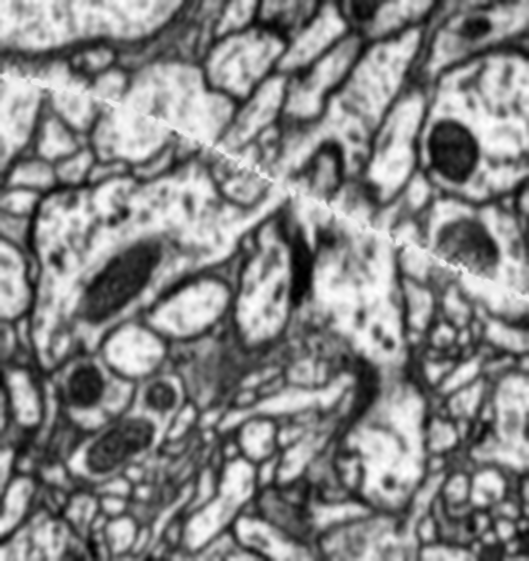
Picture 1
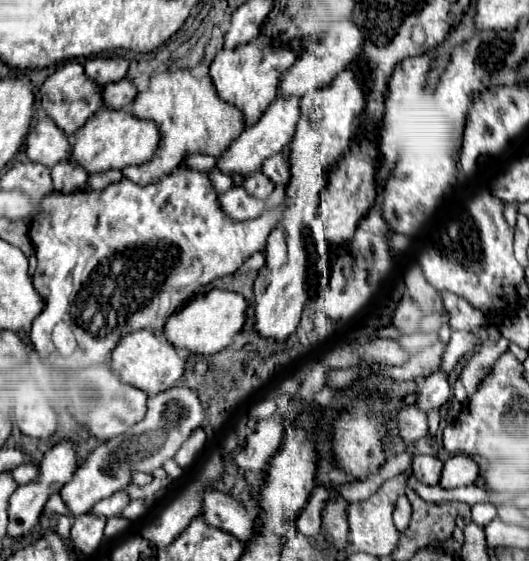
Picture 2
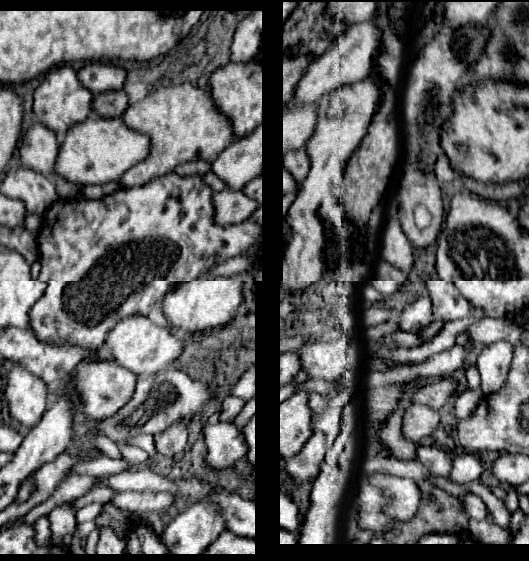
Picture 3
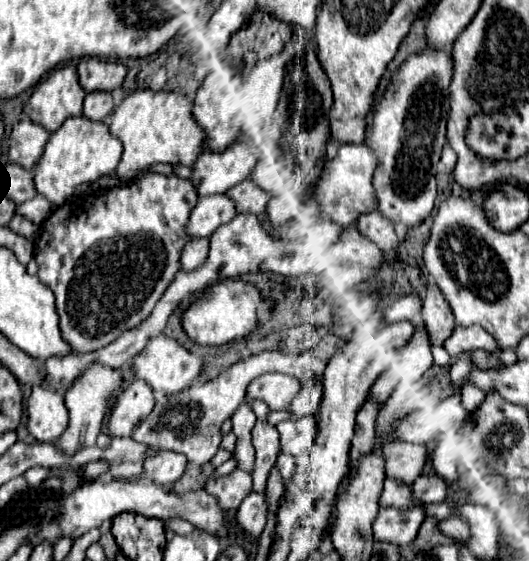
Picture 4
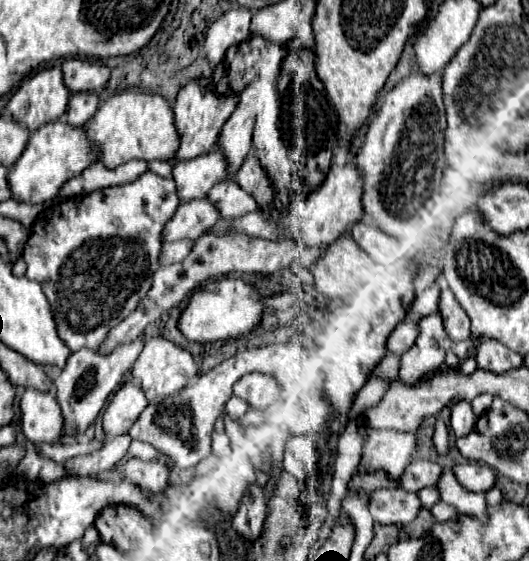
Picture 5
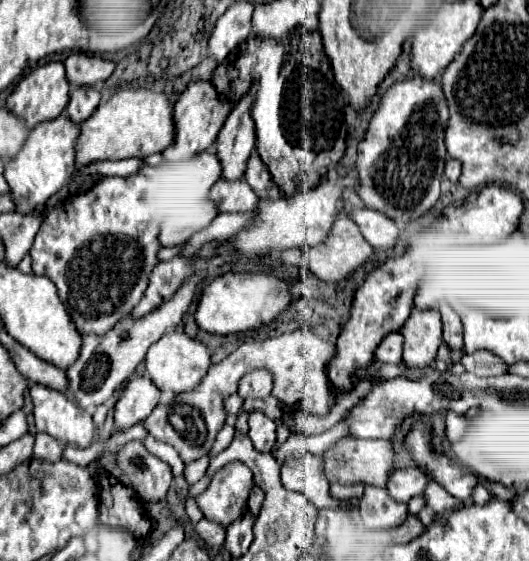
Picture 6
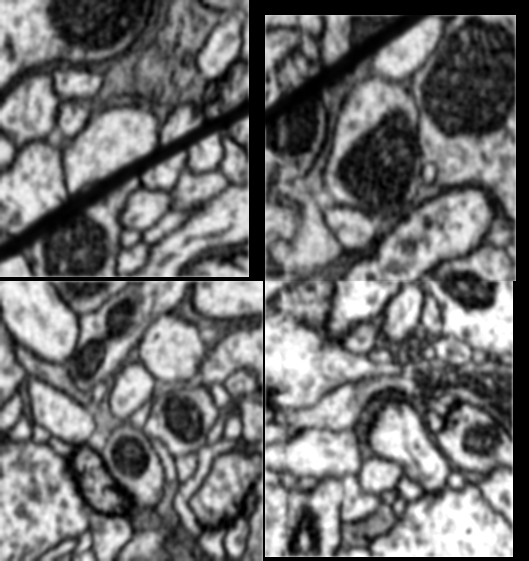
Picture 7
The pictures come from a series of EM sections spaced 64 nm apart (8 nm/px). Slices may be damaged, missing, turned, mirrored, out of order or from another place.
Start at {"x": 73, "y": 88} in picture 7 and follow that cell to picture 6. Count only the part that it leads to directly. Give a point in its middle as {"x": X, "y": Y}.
{"x": 81, "y": 70}

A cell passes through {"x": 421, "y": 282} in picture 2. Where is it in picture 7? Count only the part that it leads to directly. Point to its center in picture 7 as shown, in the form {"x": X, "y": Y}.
{"x": 431, "y": 319}

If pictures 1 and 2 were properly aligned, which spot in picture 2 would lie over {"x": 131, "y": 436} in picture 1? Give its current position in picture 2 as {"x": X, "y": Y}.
{"x": 139, "y": 448}

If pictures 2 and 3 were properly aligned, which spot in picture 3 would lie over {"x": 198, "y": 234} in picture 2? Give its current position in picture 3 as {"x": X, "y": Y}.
{"x": 194, "y": 232}

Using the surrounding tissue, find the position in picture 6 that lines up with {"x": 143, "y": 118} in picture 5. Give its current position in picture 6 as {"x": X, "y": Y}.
{"x": 150, "y": 111}

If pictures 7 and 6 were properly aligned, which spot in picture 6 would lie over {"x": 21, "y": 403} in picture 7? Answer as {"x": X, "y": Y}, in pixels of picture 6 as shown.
{"x": 27, "y": 411}

